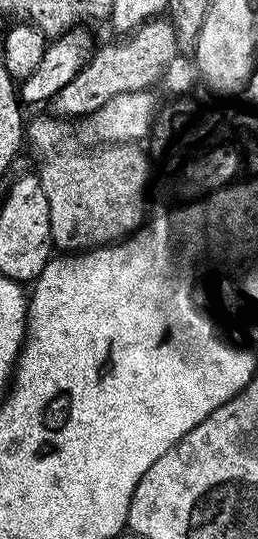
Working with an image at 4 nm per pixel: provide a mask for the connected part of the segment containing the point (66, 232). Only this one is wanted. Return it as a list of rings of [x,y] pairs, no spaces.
[[[48,117],[49,119],[37,119],[33,124],[27,127],[27,143],[33,146],[33,151],[37,154],[37,159],[41,164],[35,168],[35,174],[41,180],[43,193],[47,193],[47,205],[49,206],[49,237],[52,246],[65,253],[75,253],[82,250],[92,250],[95,247],[108,246],[113,242],[118,242],[127,235],[132,235],[138,227],[142,226],[145,215],[145,199],[142,196],[145,191],[145,181],[149,177],[149,159],[140,151],[140,146],[130,145],[128,143],[115,143],[102,146],[100,149],[82,149],[71,131],[64,127],[62,120],[57,117]]]

